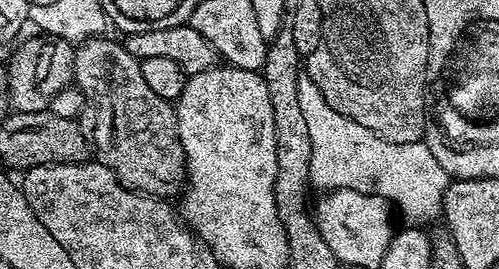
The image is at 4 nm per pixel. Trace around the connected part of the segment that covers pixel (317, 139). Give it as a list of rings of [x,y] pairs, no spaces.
[[[307,75],[299,79],[299,108],[303,111],[303,116],[307,118],[307,131],[311,134],[311,175],[309,179],[316,188],[318,185],[321,191],[354,189],[360,193],[373,193],[376,197],[388,199],[400,212],[402,209],[413,220],[410,221],[413,223],[433,221],[436,217],[438,220],[442,216],[443,195],[451,178],[439,163],[439,159],[431,155],[424,140],[396,145],[375,135],[367,127],[339,115],[339,111],[335,111],[335,107],[331,107],[327,99],[323,99],[319,87],[315,87],[315,83]]]

